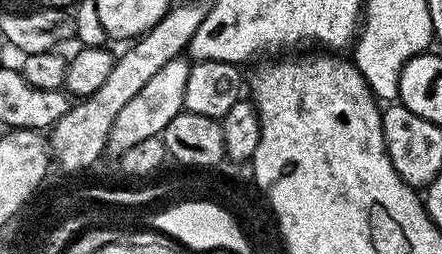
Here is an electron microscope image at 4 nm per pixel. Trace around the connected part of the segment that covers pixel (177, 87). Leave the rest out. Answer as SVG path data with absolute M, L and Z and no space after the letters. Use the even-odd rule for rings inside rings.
M184 57L171 60L143 84L143 88L135 95L135 100L130 100L124 106L123 112L115 116L115 124L111 124L111 136L109 137L108 153L119 156L127 152L127 148L132 148L134 144L139 144L142 140L155 138L161 135L175 120L175 116L185 109L183 104L183 92L187 88L187 76L189 75L190 63Z

